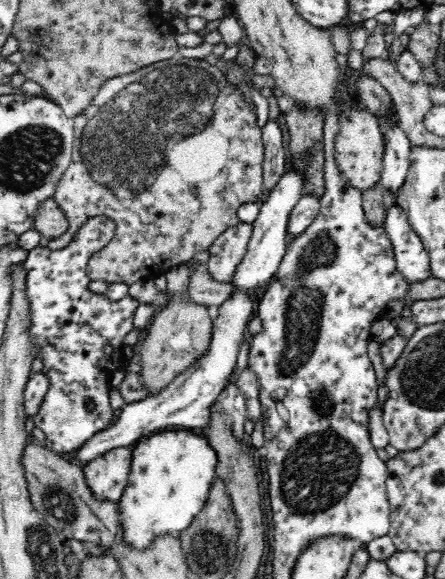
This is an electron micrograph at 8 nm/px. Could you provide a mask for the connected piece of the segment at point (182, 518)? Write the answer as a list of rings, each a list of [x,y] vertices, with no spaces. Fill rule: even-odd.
[[[167,428],[136,442],[127,487],[119,500],[125,542],[146,548],[158,535],[182,532],[206,504],[211,484],[218,479],[217,454],[200,431]]]

